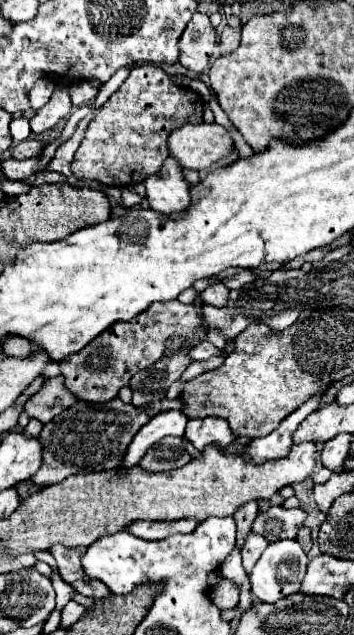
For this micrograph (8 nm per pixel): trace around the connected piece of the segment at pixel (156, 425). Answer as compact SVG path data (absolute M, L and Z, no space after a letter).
M166 411L166 413L158 413L156 417L152 417L136 435L134 441L130 443L130 447L126 449L126 455L118 467L118 473L124 475L128 469L136 467L142 461L142 455L160 439L164 439L166 435L184 435L184 427L186 427L188 417L182 411Z

